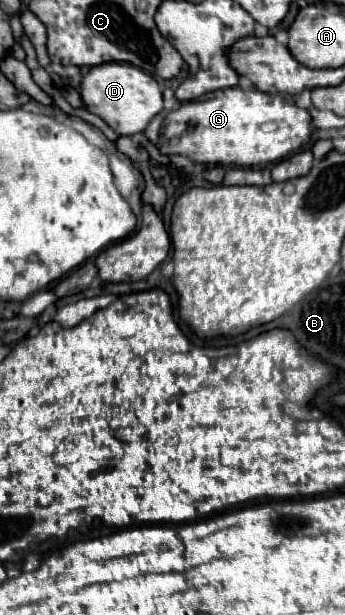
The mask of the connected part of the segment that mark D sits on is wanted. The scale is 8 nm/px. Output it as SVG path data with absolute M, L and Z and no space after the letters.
M103 63L91 67L81 81L81 97L87 111L99 115L117 135L135 135L145 131L149 121L163 109L159 83L143 69L125 63Z

